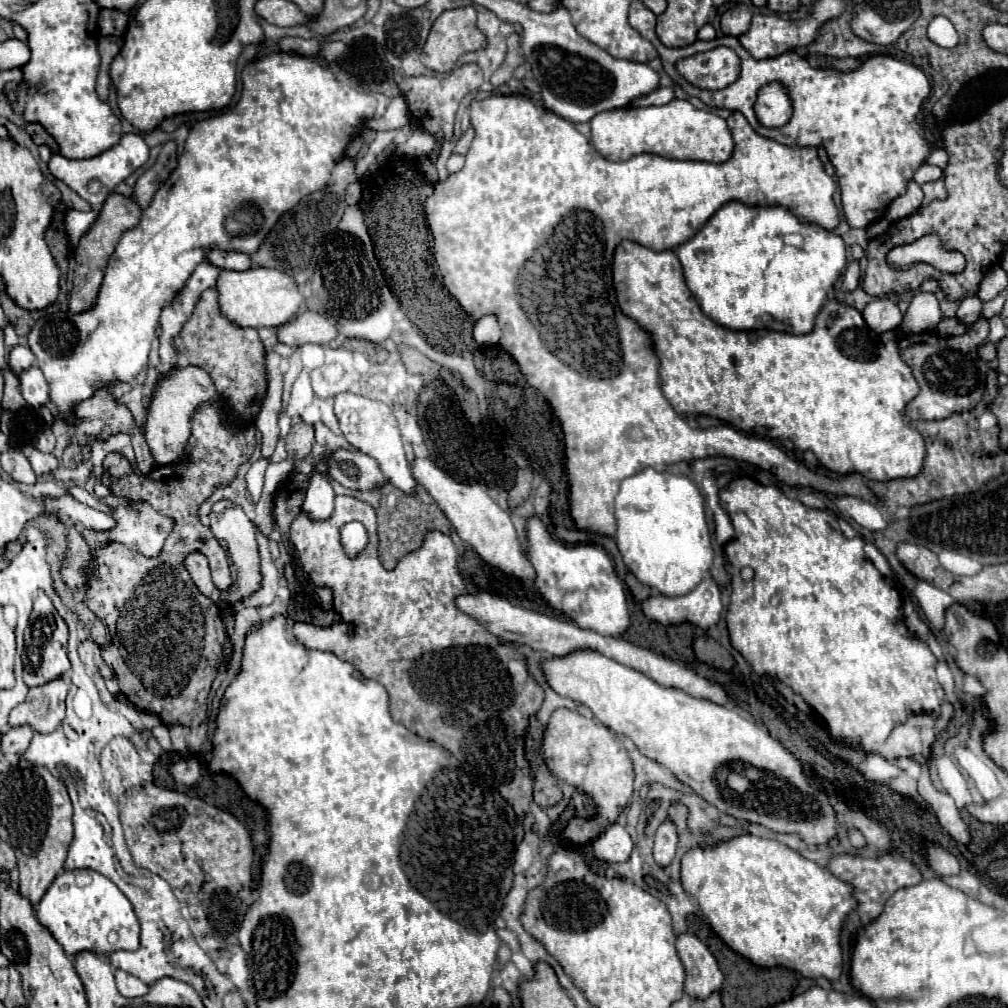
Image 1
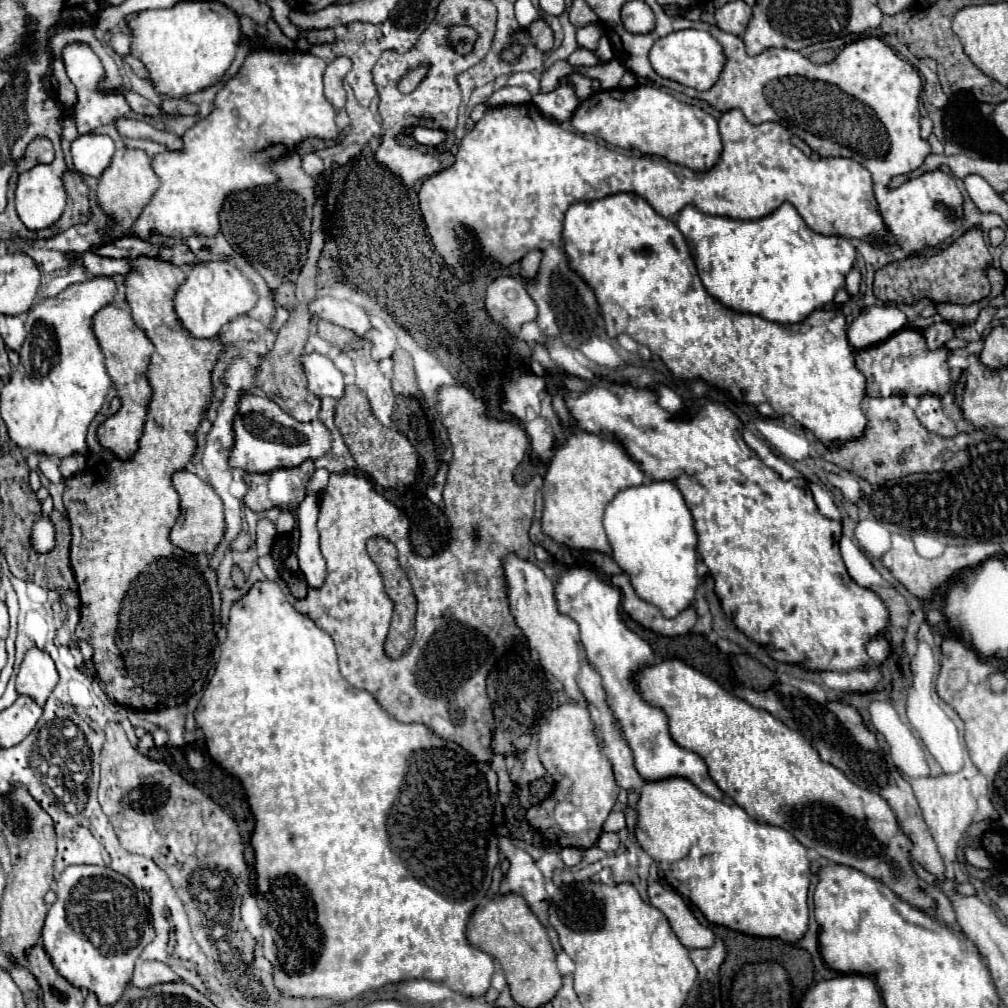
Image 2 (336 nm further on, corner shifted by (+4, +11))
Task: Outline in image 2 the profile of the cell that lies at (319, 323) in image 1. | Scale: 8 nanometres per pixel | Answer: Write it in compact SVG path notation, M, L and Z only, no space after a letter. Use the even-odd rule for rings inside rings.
M325 295L325 297L315 299L309 309L313 317L327 319L343 329L353 331L359 337L363 337L371 329L367 313L349 299L335 299L335 297Z

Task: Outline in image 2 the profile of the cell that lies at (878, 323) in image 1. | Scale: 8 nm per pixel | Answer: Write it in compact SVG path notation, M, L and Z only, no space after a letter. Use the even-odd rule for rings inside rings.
M873 305L865 307L859 317L849 325L847 339L855 349L867 349L883 343L895 331L907 325L905 313L893 305Z

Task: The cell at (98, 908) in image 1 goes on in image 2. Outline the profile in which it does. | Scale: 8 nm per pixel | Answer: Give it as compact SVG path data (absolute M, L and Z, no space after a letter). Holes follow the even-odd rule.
M71 865L61 873L57 901L51 905L43 927L43 947L55 969L71 985L95 993L97 1001L105 1007L115 1005L131 981L135 961L139 959L145 945L153 939L155 929L149 917L149 895L137 889L125 875L113 871L111 867L97 865Z

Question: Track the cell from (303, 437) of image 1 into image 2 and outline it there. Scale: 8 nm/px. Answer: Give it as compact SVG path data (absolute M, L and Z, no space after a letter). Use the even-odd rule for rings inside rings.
M321 201L315 203L313 207L313 219L311 219L311 241L309 241L309 253L307 253L307 261L301 267L299 279L297 279L297 307L291 313L291 317L287 319L287 323L279 329L277 339L273 349L259 359L259 373L255 377L257 389L263 391L271 401L275 401L285 413L289 413L291 417L295 417L297 421L313 421L319 413L321 401L317 395L313 395L307 389L307 377L299 365L299 355L305 353L305 343L307 343L307 335L309 335L309 323L311 323L311 315L309 315L309 303L315 299L315 275L317 275L317 259L319 253L323 249L325 243L325 231L323 231L323 205Z

